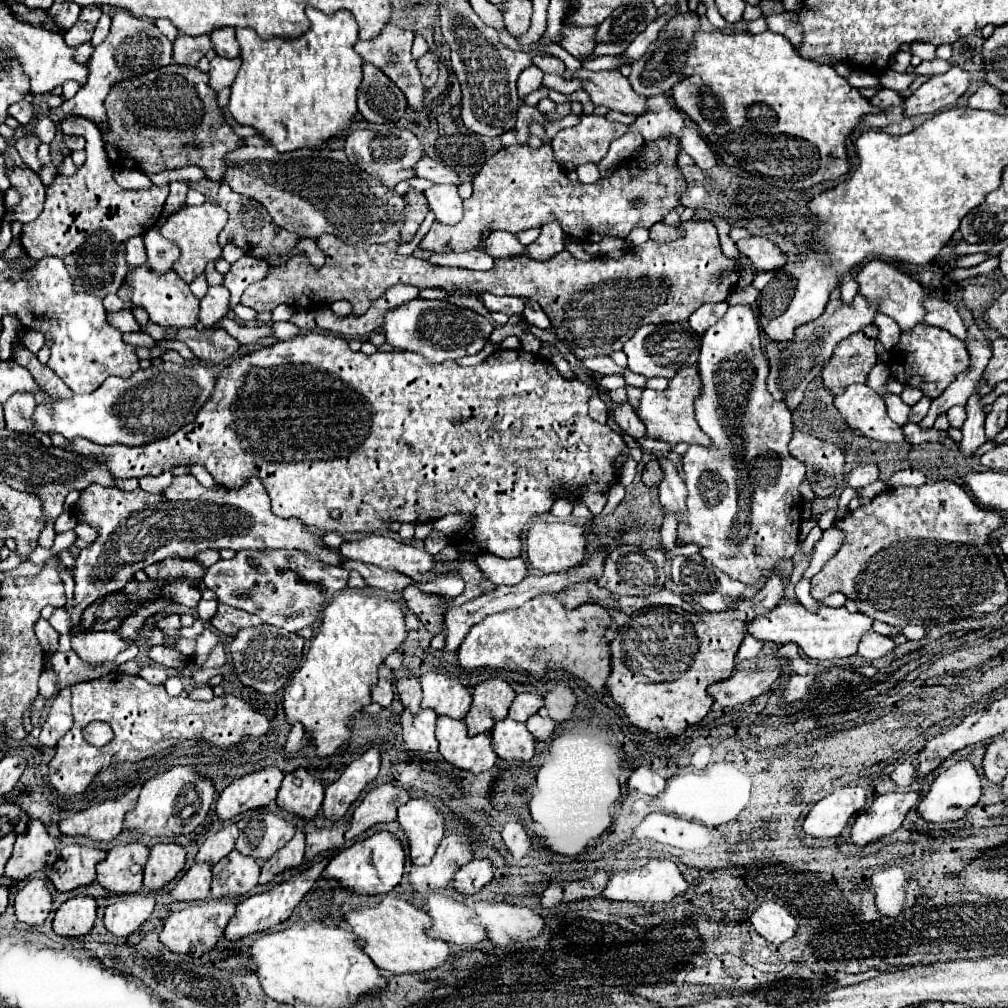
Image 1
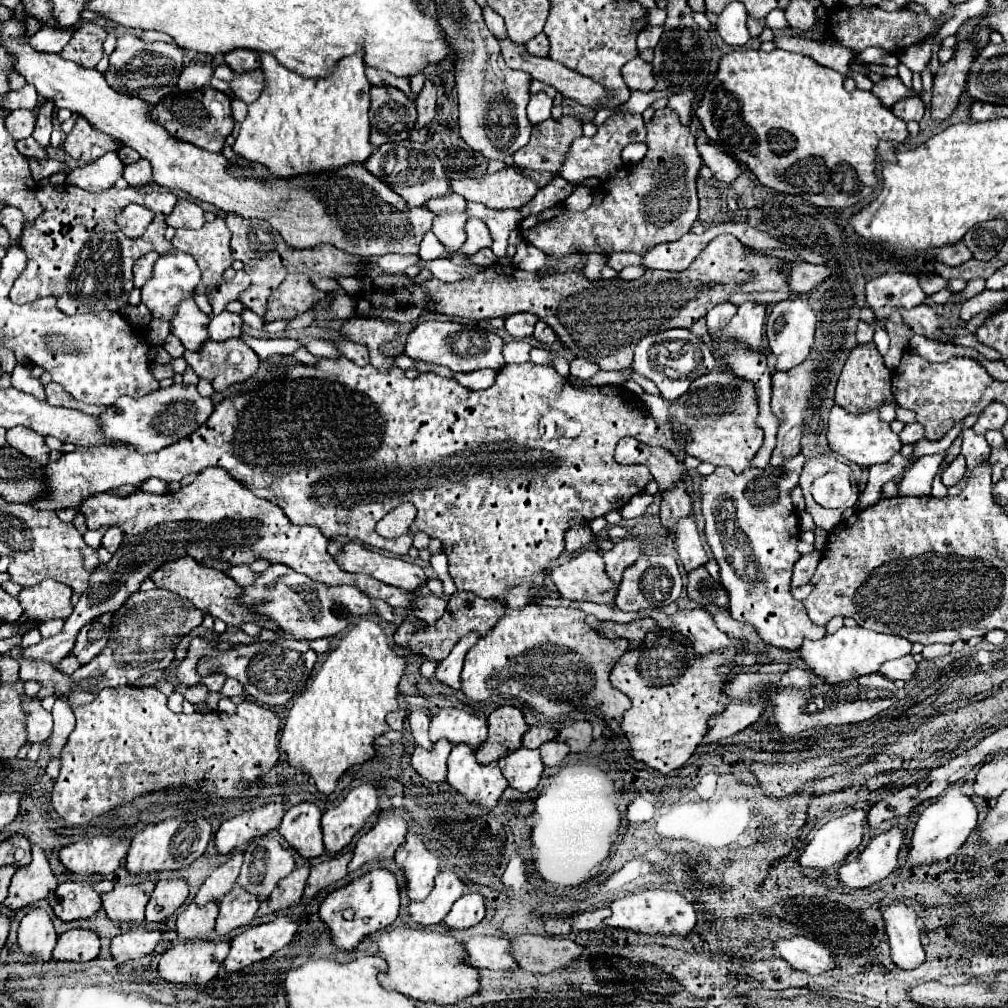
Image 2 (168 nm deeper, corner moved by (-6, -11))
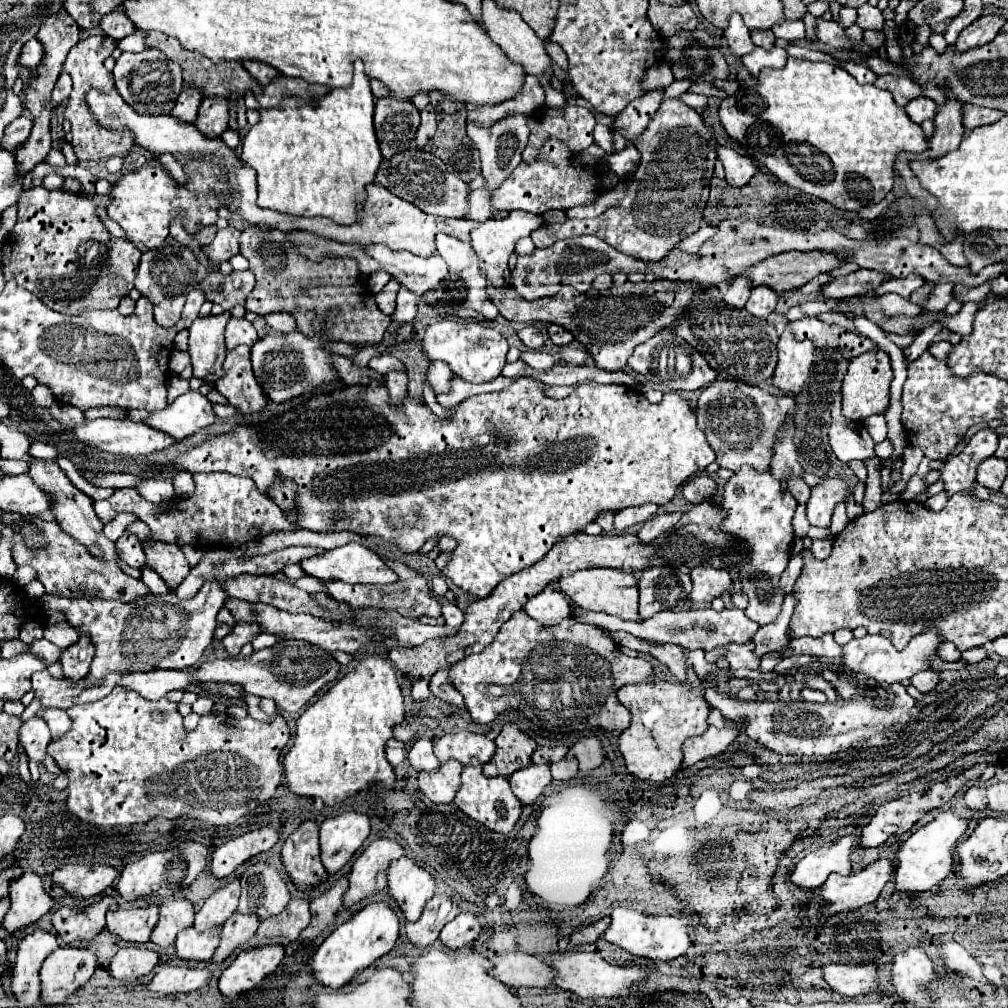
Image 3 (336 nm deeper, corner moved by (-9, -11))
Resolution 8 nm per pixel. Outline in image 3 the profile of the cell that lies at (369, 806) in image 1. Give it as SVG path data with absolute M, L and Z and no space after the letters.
M377 839L373 841L353 863L349 873L349 889L343 895L343 905L351 905L371 897L387 887L387 867L397 857L403 857L405 851L395 839Z

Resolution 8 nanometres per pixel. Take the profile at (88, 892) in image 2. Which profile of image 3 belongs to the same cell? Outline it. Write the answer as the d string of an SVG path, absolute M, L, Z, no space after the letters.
M103 897L99 903L85 909L61 907L53 911L53 927L65 943L91 941L105 929L105 915L113 909L117 909L115 897Z

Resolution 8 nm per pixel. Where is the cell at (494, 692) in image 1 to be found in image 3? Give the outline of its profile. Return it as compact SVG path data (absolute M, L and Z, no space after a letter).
M513 723L503 725L495 743L497 753L493 761L483 767L485 777L509 777L517 769L529 765L533 749L537 749L537 743L529 735L519 731Z

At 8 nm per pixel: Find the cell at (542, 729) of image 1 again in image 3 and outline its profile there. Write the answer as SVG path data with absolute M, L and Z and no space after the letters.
M563 759L559 763L553 763L551 773L553 773L553 779L557 779L557 781L567 781L567 779L577 777L579 775L577 759Z

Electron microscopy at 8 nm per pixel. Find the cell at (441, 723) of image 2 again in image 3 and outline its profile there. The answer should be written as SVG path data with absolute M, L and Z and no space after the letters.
M455 731L435 741L435 755L441 763L449 759L457 759L459 763L469 763L471 759L477 759L481 761L481 765L485 765L495 755L495 743L479 733Z

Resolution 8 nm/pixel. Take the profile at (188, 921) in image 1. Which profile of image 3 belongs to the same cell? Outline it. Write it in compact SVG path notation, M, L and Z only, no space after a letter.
M163 965L159 973L151 979L147 991L157 993L161 997L175 997L179 993L191 993L201 989L209 983L211 973L201 969L177 967L177 965Z

